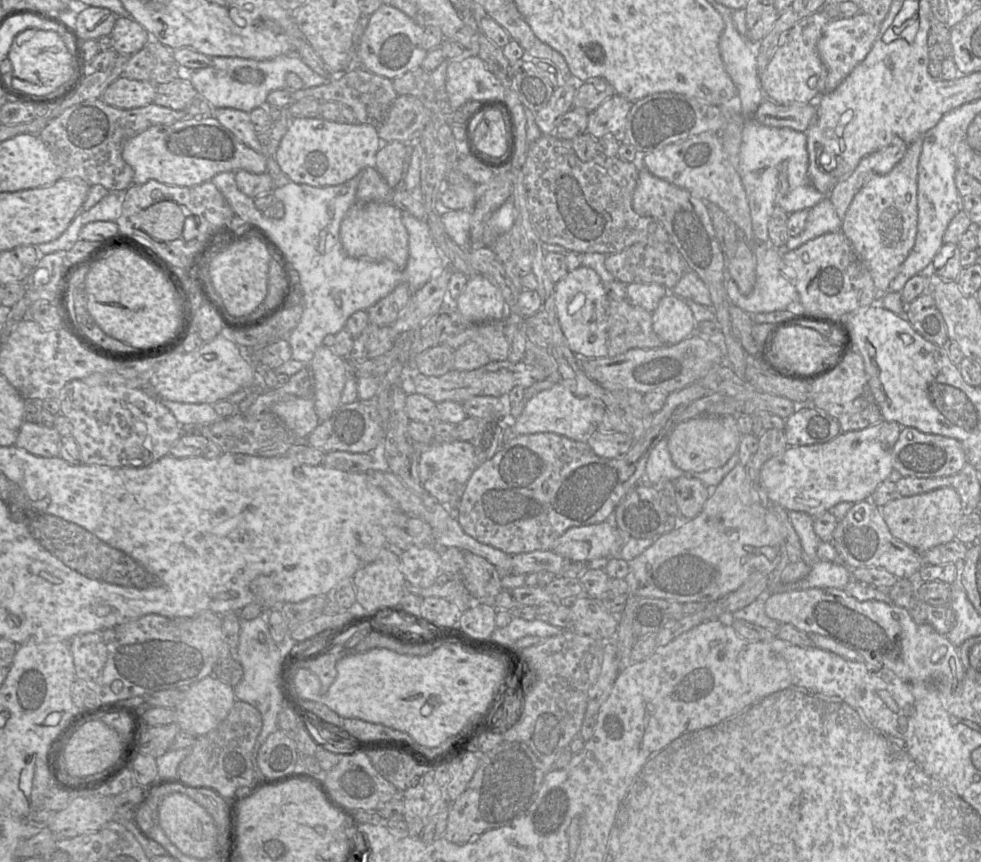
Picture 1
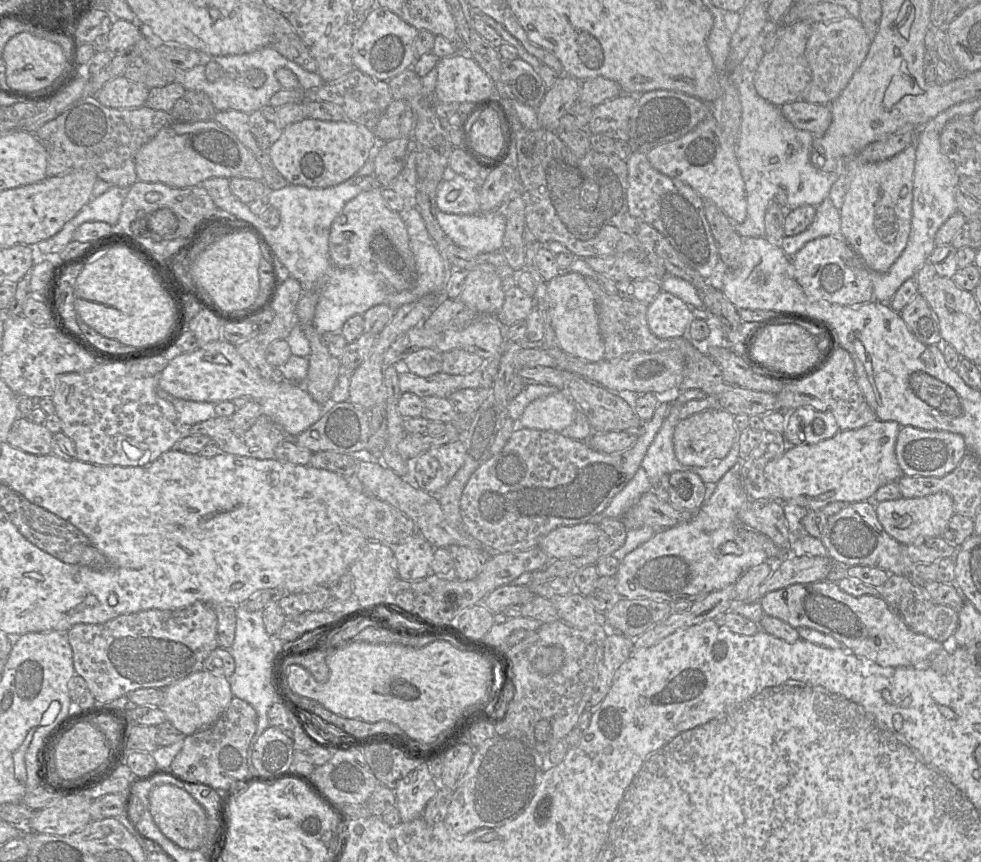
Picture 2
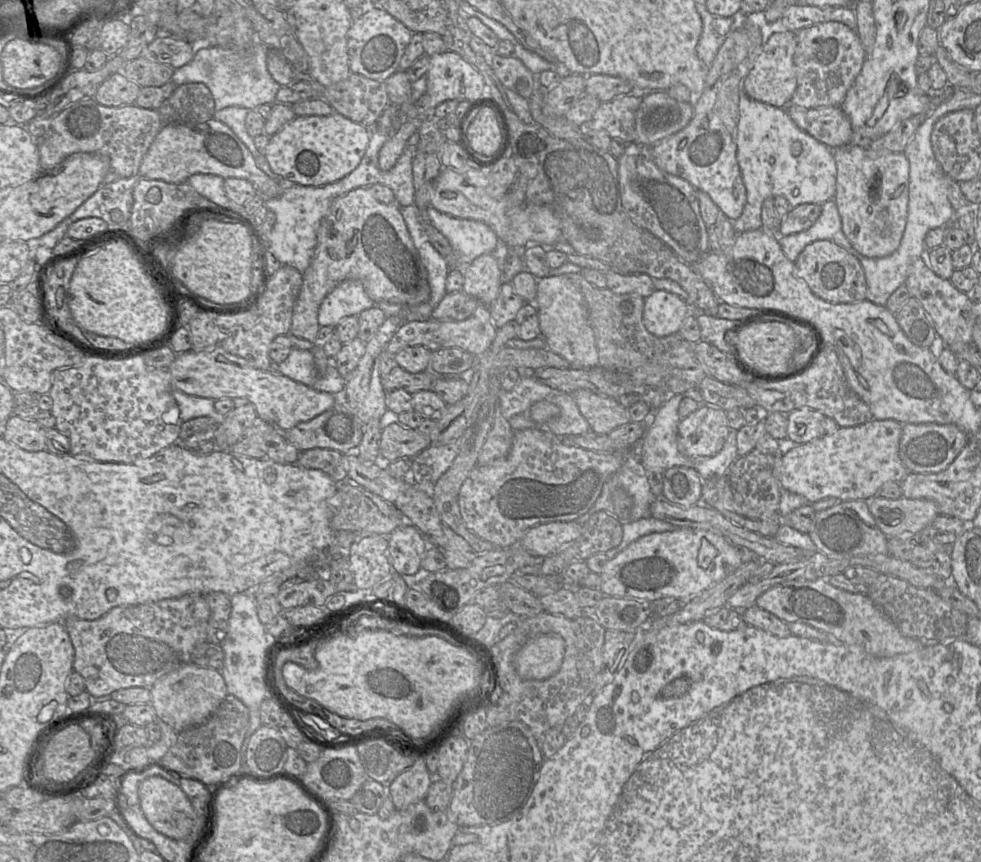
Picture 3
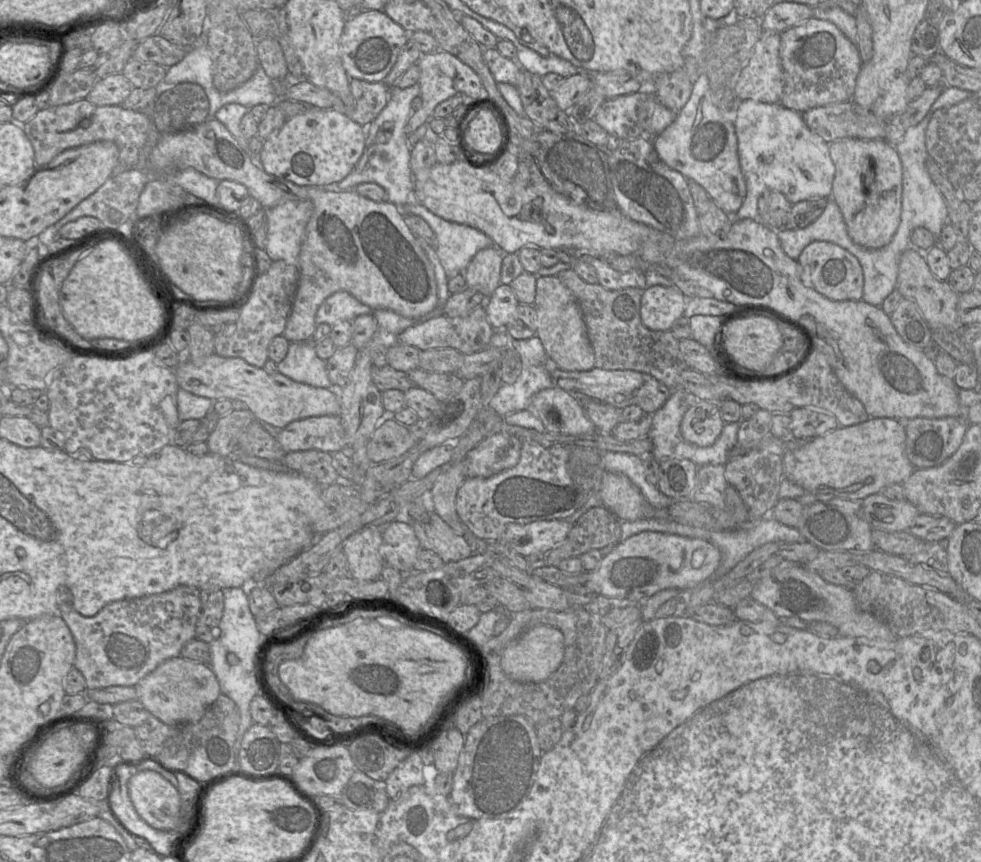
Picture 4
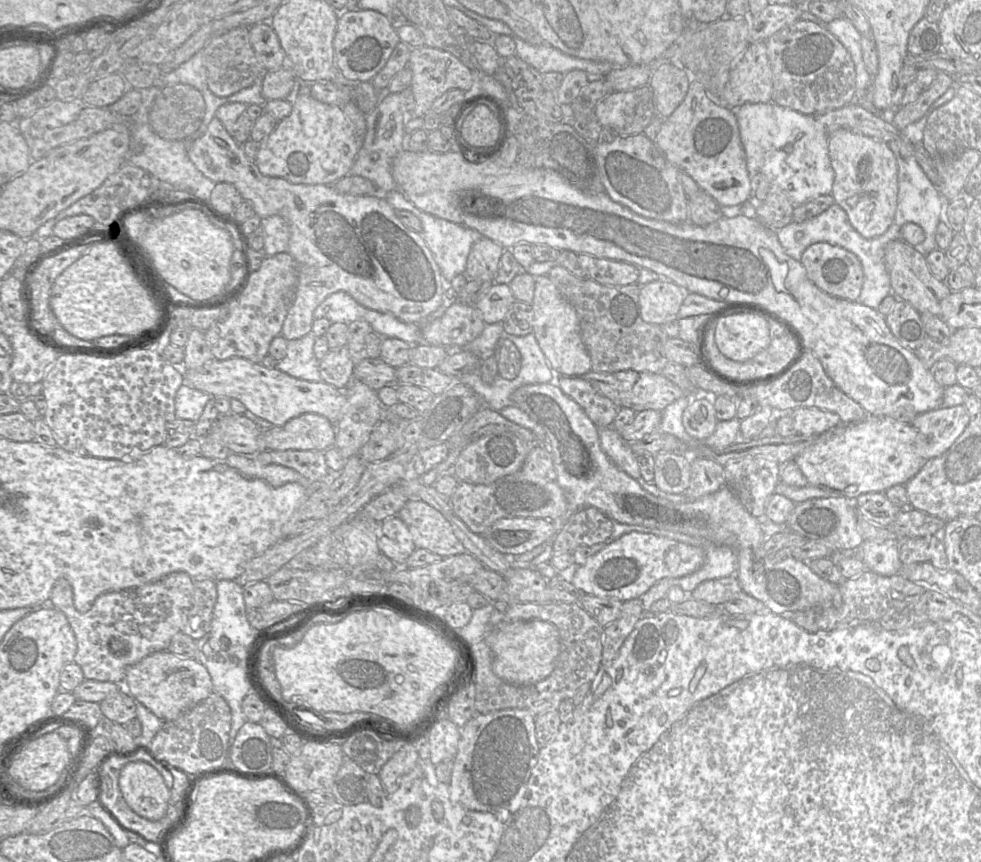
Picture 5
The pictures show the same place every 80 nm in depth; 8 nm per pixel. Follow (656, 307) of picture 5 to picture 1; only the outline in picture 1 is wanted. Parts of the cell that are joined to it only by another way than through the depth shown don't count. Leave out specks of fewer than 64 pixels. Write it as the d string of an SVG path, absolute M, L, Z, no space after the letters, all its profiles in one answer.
M668 293L652 312L652 327L665 345L674 345L695 333L696 321L685 301Z

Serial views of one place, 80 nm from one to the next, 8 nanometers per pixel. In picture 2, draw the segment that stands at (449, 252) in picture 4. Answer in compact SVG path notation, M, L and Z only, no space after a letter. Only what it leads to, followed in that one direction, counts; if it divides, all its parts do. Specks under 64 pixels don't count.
M436 210L435 217L452 242L471 254L496 252L502 247L506 219L501 210L473 215Z

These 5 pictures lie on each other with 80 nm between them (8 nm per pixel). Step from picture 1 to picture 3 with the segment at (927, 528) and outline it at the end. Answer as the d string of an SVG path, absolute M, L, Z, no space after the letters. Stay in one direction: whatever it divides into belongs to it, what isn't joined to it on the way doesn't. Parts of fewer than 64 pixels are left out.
M874 496L865 500L877 527L888 537L901 537L919 533L939 515L938 507L932 500L896 500Z

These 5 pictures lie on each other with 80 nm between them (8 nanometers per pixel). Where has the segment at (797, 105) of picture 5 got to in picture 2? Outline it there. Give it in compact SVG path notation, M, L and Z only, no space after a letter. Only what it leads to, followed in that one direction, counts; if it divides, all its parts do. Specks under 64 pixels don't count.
M848 16L830 22L813 23L805 49L812 77L801 99L809 103L830 105L865 60L872 40L860 19L856 17Z

